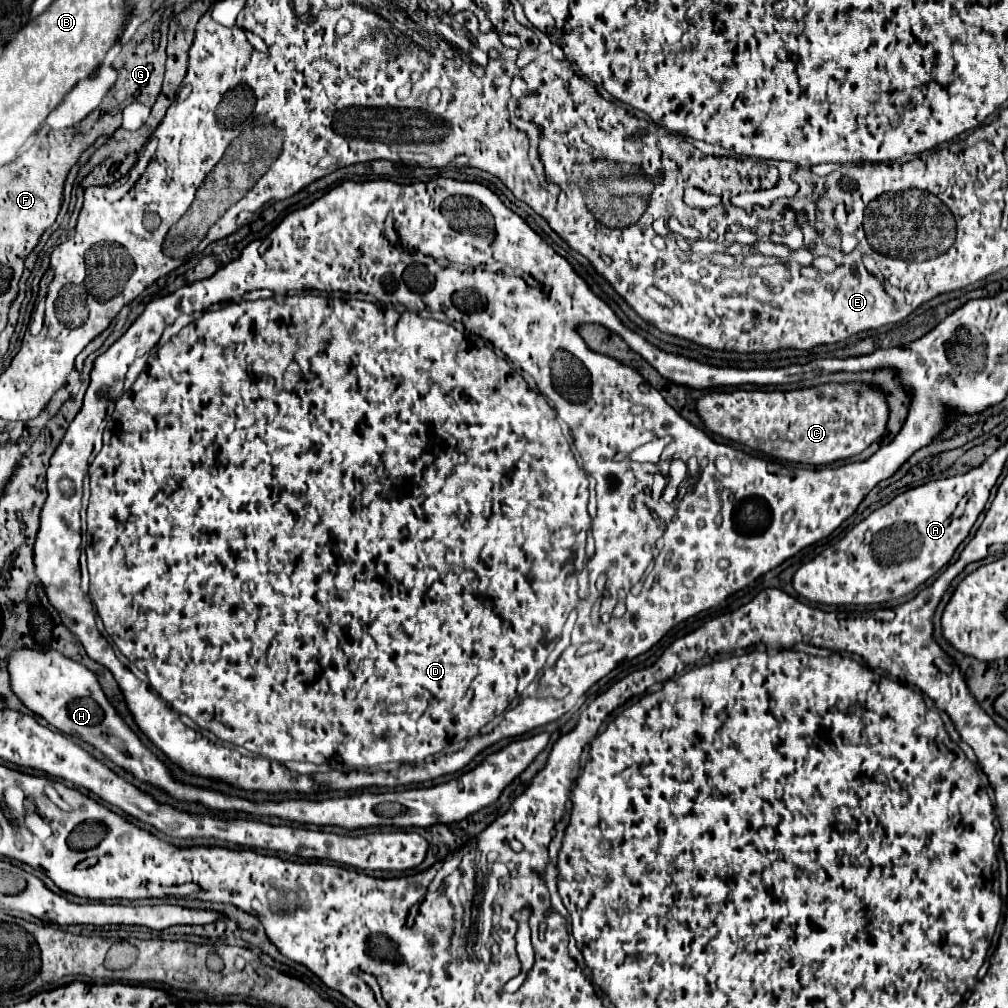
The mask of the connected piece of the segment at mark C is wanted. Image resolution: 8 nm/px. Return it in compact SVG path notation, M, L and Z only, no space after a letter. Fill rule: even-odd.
M826 383L796 391L716 391L696 401L696 413L704 421L708 431L728 441L746 445L764 455L806 465L828 465L862 453L870 443L880 439L888 419L888 407L882 389L868 387L864 383Z

